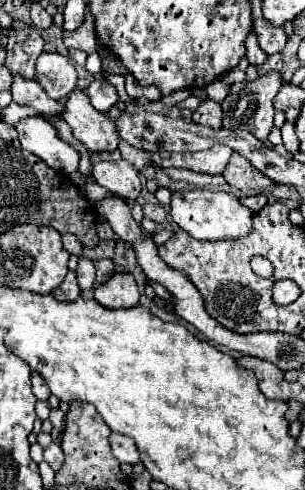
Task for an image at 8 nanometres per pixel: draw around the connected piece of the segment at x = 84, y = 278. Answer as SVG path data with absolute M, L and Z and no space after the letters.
M80 256L80 260L78 260L78 268L76 268L76 274L78 274L80 290L84 292L86 298L92 298L90 294L94 292L94 282L96 282L96 270L94 270L92 260Z

